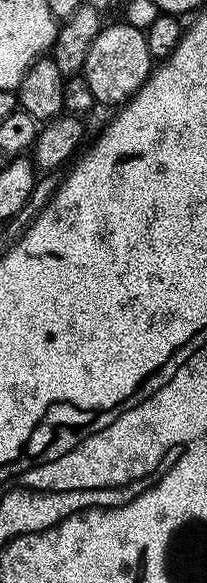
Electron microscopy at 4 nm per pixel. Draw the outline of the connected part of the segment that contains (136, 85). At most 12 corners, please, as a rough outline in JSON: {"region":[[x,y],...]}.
{"region":[[106,23],[83,75],[98,105],[124,105],[155,61],[142,29]]}

